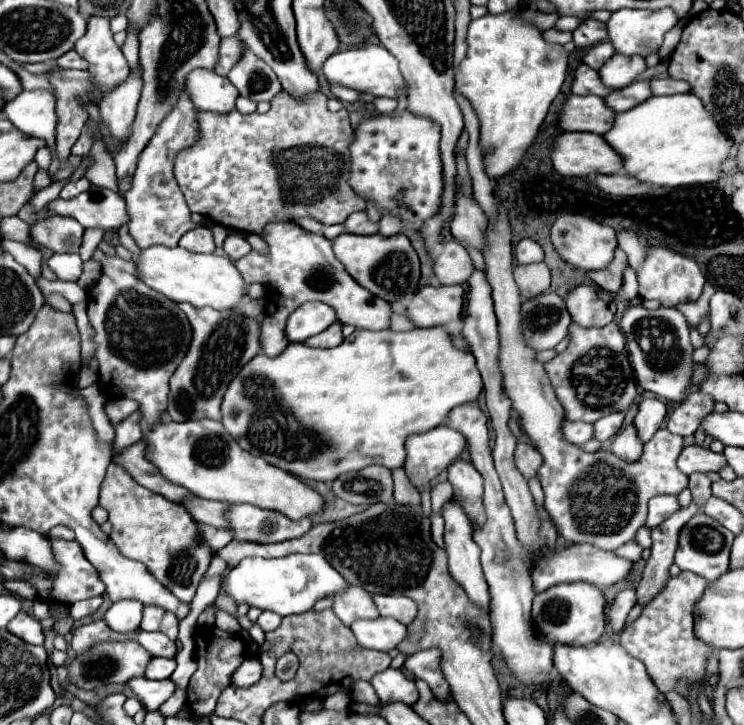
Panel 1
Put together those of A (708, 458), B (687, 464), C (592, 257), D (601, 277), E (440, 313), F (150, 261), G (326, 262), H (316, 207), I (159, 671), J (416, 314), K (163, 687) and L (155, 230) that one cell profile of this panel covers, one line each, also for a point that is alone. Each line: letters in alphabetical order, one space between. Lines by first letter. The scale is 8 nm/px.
A B
C
D
E J
F
G
H
I
K
L

